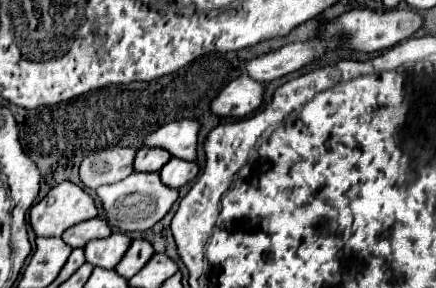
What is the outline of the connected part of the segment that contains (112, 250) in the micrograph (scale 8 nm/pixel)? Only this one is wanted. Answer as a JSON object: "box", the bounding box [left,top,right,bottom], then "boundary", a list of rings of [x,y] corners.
{"box":[84,233,130,269],"boundary":[[[112,233],[106,239],[94,239],[84,247],[86,263],[94,267],[104,267],[104,269],[114,269],[116,263],[122,259],[124,251],[128,249],[130,237],[124,233]]]}

